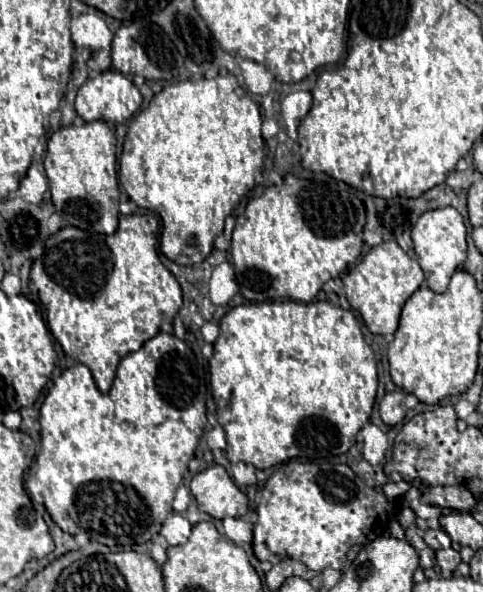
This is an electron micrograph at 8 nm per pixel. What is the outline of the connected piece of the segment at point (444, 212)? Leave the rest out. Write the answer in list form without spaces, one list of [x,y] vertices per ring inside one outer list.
[[[453,207],[427,211],[415,223],[415,227],[411,231],[411,239],[413,239],[413,249],[417,255],[417,261],[425,273],[425,283],[429,285],[431,291],[445,293],[449,279],[467,259],[467,241],[465,241],[463,217]]]

